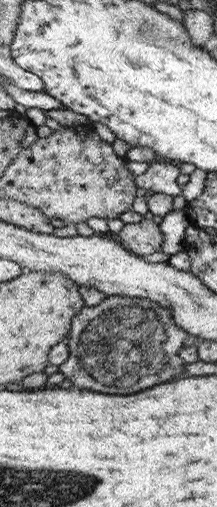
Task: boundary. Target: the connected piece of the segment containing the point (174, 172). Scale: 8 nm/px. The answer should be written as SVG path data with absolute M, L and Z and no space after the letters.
M154 162L149 164L144 173L136 176L136 184L138 184L138 188L177 197L181 194L180 186L176 183L178 176L180 176L180 166Z

